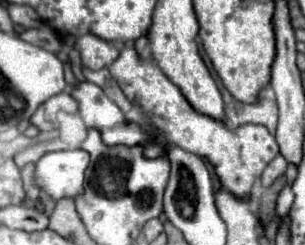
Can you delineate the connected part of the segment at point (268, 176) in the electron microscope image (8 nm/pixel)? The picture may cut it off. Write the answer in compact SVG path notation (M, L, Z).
M278 155L278 157L274 157L270 163L268 163L268 167L262 171L262 185L264 187L270 187L272 183L274 183L274 179L276 177L280 177L284 171L286 171L286 167L288 167L288 161L282 157L282 155Z

